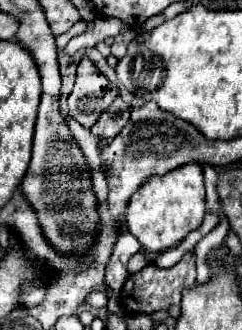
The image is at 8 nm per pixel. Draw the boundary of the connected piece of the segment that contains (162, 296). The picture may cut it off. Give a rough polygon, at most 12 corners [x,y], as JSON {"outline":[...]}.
{"outline":[[195,254],[173,268],[147,264],[129,274],[125,312],[153,314],[195,286]]}

